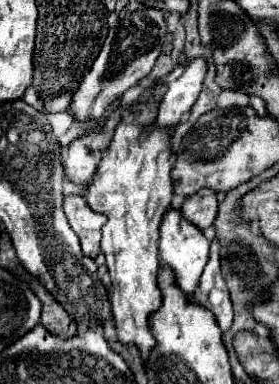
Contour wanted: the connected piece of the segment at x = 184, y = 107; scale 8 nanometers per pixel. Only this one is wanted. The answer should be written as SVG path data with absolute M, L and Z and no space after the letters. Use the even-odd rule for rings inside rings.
M196 57L184 61L184 65L176 65L172 73L162 79L168 85L160 107L158 107L158 127L176 127L180 119L192 109L194 101L202 91L202 81L208 71L208 61L204 57Z

